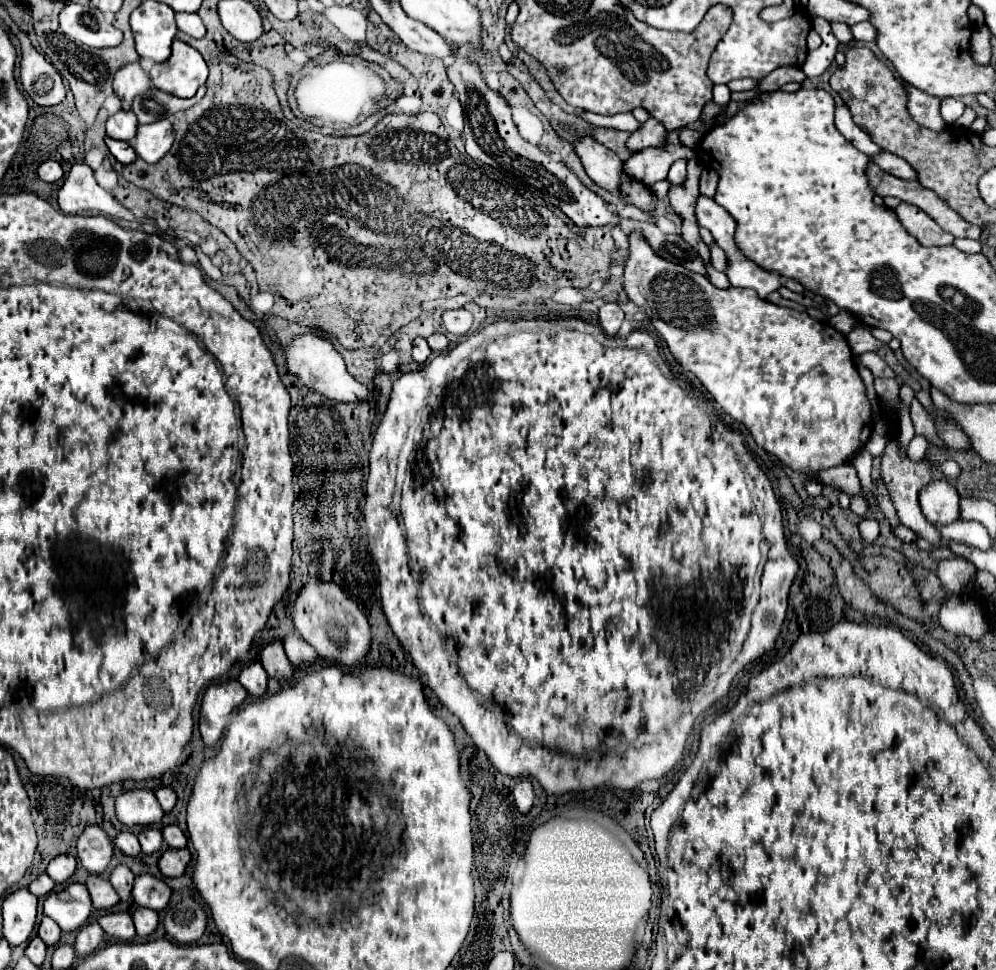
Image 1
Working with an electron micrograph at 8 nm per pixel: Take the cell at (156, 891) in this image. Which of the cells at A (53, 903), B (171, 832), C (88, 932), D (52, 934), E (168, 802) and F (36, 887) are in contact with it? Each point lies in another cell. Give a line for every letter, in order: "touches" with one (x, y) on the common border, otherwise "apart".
A: apart
B: apart
C: apart
D: apart
E: apart
F: apart

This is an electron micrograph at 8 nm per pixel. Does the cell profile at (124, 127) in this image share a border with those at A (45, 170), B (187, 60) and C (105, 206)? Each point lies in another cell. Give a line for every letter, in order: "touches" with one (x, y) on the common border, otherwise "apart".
A: apart
B: apart
C: apart

